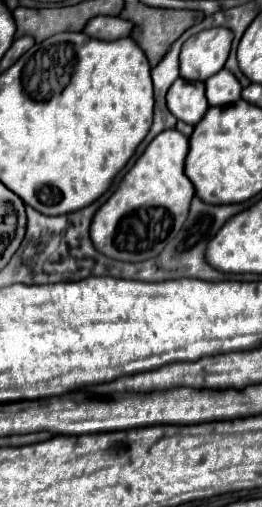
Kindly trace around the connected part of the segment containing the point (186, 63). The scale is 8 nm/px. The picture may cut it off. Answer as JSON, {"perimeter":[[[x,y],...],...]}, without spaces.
{"perimeter":[[[226,27],[206,29],[192,35],[180,51],[180,77],[188,81],[206,81],[216,75],[230,53],[232,31]]]}

